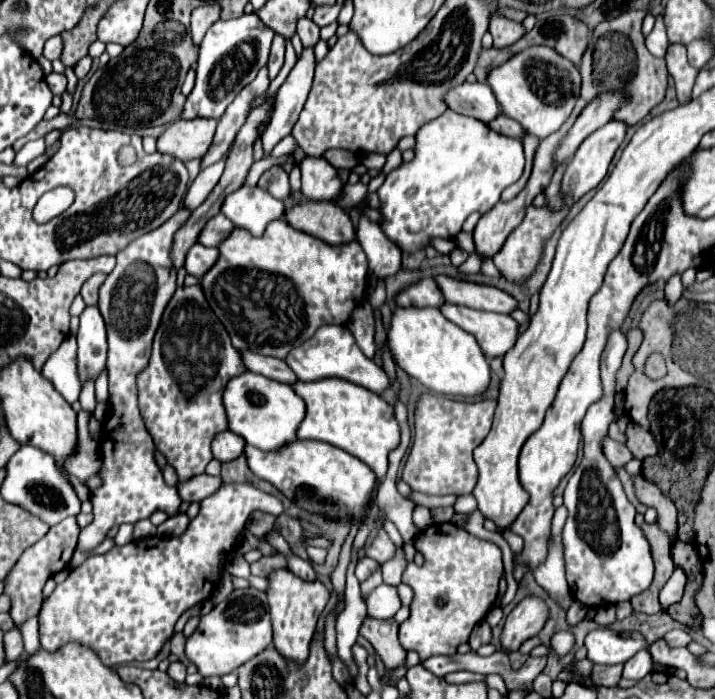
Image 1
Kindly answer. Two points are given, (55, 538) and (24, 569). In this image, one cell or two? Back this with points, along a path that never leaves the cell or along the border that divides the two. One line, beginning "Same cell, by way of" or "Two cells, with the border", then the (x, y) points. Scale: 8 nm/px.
Same cell, by way of (47, 554)

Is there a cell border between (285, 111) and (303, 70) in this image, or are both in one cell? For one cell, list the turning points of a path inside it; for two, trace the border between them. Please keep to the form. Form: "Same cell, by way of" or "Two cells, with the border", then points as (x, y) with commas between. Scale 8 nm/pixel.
Same cell, by way of (292, 91)

